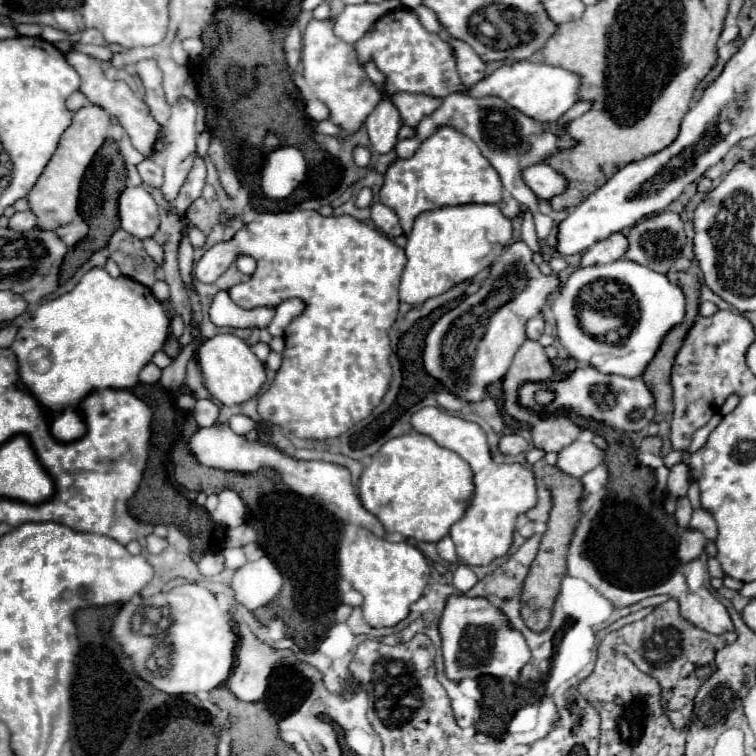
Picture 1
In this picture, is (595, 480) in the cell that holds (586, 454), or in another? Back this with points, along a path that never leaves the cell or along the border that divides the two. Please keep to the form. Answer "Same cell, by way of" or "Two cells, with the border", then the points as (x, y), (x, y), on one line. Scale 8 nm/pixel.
Two cells, with the border (580, 479), (587, 472), (590, 472), (591, 470), (593, 470), (593, 468), (596, 468), (597, 466), (600, 466), (602, 463), (604, 463)

